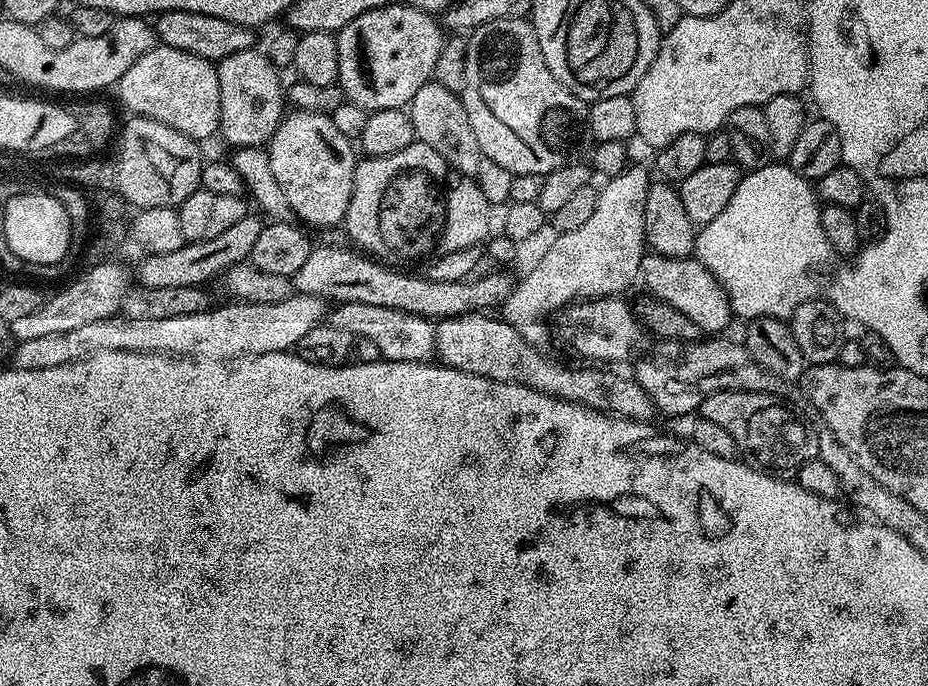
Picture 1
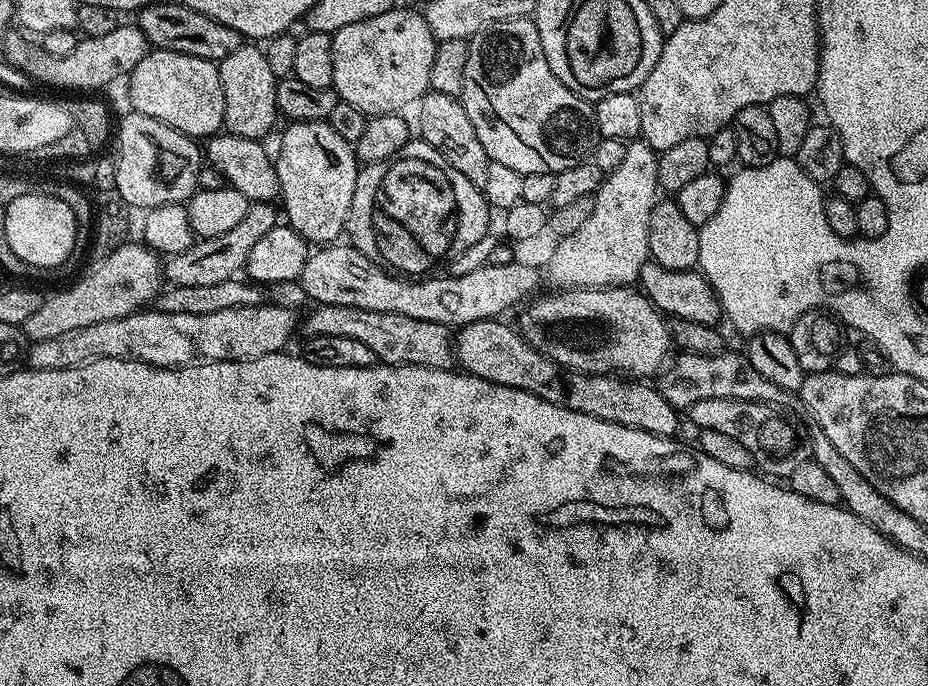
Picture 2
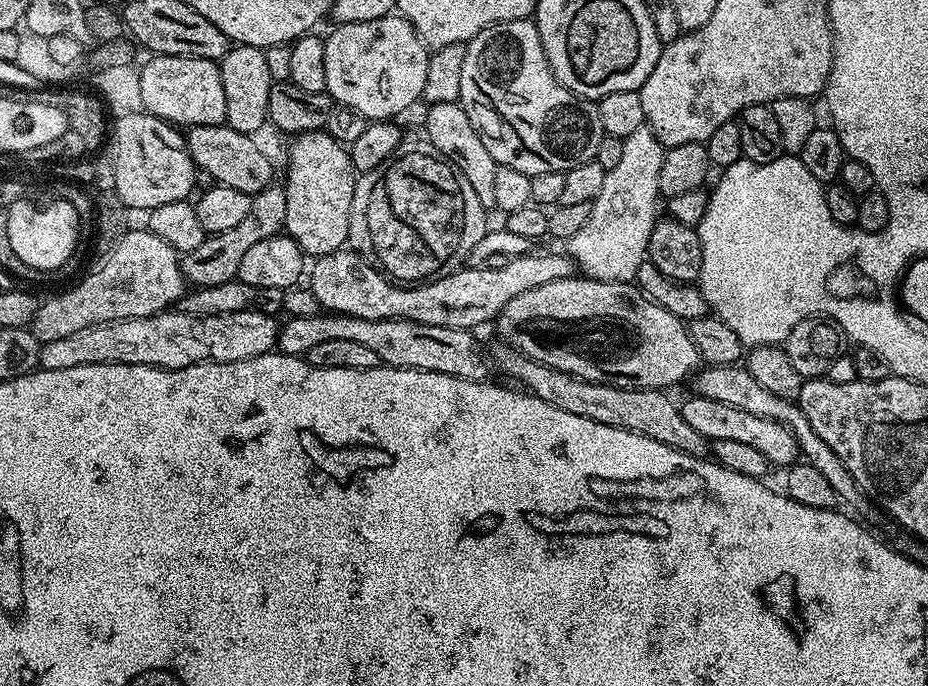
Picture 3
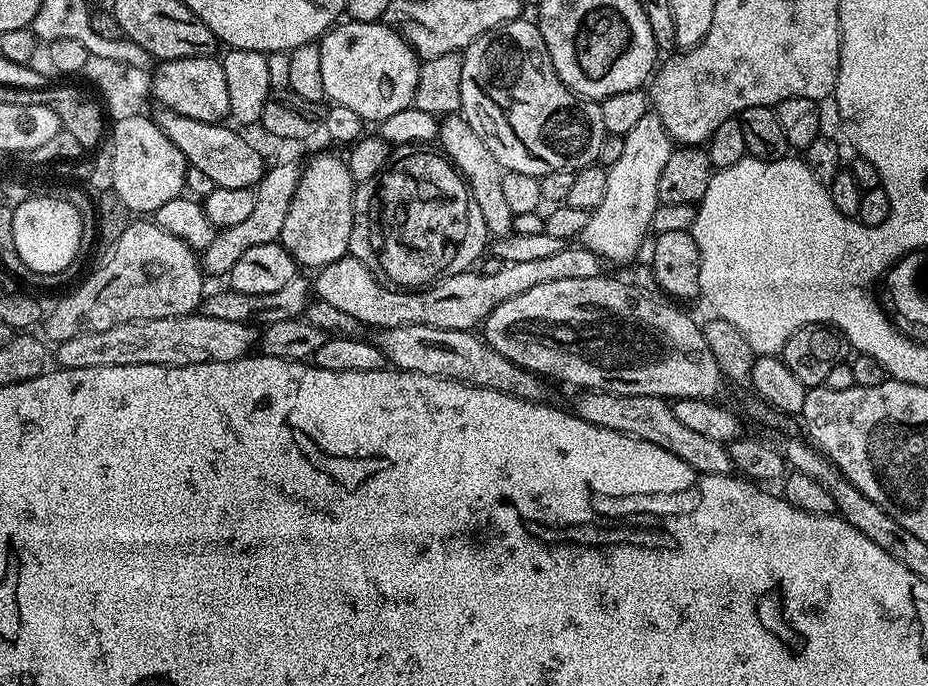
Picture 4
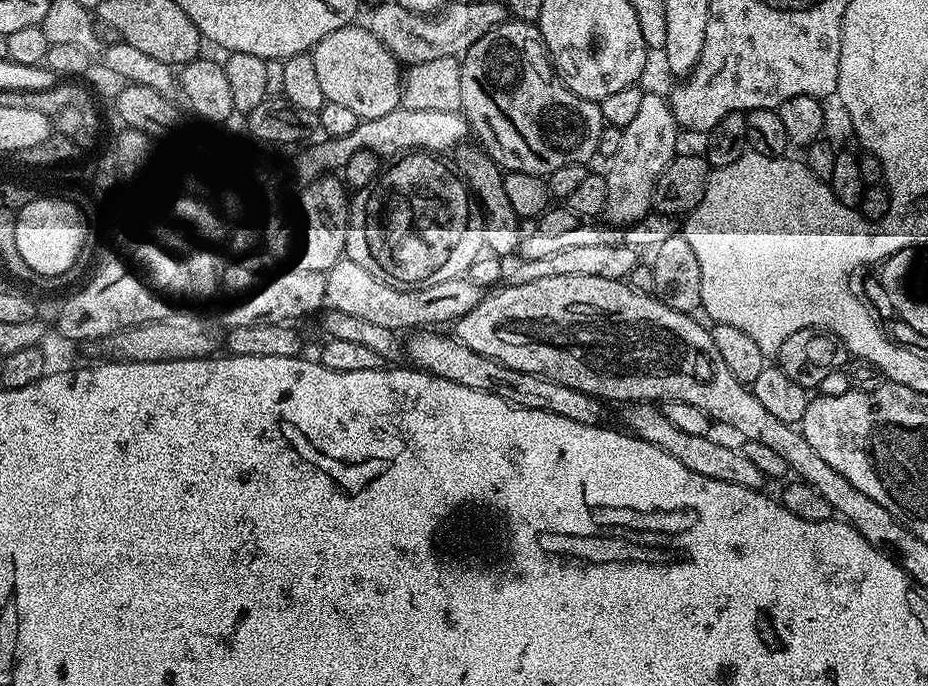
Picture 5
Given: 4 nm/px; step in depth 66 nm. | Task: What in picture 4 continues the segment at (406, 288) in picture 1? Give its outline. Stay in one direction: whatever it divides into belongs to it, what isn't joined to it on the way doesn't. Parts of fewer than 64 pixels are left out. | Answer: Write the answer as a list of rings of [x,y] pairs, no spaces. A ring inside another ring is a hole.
[[[566,246],[558,250],[558,254],[550,254],[547,258],[504,264],[496,272],[469,270],[447,275],[419,290],[389,286],[361,260],[349,254],[315,273],[314,292],[319,299],[331,302],[337,310],[350,314],[350,318],[358,318],[362,326],[368,327],[369,324],[372,330],[394,326],[434,326],[467,332],[483,325],[484,319],[502,302],[518,294],[526,294],[526,290],[542,286],[542,282],[566,282],[566,278],[594,278],[601,275],[602,261],[598,254],[583,246],[572,247],[576,246]]]

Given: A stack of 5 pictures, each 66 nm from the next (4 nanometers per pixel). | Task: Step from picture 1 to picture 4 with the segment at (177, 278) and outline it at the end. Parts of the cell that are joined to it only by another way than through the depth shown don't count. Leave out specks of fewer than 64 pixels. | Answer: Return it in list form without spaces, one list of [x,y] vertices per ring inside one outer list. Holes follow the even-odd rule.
[[[276,164],[267,169],[259,184],[255,186],[254,214],[242,222],[242,226],[221,228],[216,233],[214,242],[206,246],[202,253],[202,267],[209,277],[227,277],[229,270],[254,246],[266,246],[266,242],[277,242],[282,230],[282,222],[286,222],[286,210],[290,210],[290,202],[294,198],[296,188],[300,184],[302,175],[301,165]]]

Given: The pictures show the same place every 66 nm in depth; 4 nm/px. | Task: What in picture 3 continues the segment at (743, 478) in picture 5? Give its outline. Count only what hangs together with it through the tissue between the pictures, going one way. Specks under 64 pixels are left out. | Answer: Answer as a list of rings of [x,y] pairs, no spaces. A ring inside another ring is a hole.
[[[497,343],[497,348],[490,352],[490,360],[508,376],[517,380],[521,389],[542,398],[550,406],[558,410],[567,410],[570,414],[578,414],[581,418],[591,418],[593,422],[602,422],[602,426],[614,426],[622,430],[630,430],[642,434],[646,438],[654,438],[654,442],[662,442],[682,454],[707,457],[710,452],[710,441],[702,438],[688,425],[680,413],[680,405],[671,400],[667,391],[659,388],[619,388],[609,384],[599,384],[583,380],[577,376],[566,374],[562,370],[554,370],[516,348]],[[496,363],[496,364],[495,364]],[[520,383],[520,384],[519,384]]]

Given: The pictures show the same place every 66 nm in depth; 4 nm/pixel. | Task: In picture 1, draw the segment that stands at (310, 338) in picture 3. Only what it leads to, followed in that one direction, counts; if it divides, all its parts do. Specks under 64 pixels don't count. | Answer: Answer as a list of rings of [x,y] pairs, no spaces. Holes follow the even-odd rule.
[[[346,302],[345,304],[336,304],[335,307],[327,313],[327,323],[338,326],[338,330],[350,330],[361,341],[373,344],[377,348],[379,355],[386,360],[394,362],[418,362],[423,364],[433,359],[436,350],[436,325],[429,317],[410,314],[406,310],[390,310],[390,306],[373,306],[367,302]]]

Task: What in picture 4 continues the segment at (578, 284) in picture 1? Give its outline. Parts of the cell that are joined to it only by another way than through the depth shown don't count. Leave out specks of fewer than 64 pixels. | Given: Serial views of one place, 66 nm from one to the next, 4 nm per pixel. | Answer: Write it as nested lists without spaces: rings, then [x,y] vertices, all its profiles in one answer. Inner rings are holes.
[[[651,110],[623,138],[622,155],[618,162],[607,165],[606,194],[588,217],[582,244],[598,254],[601,261],[613,260],[616,264],[631,265],[644,244],[644,235],[649,235],[654,210],[660,203],[658,178],[662,178],[662,169],[674,151],[674,141],[666,134],[666,126],[662,126]]]

